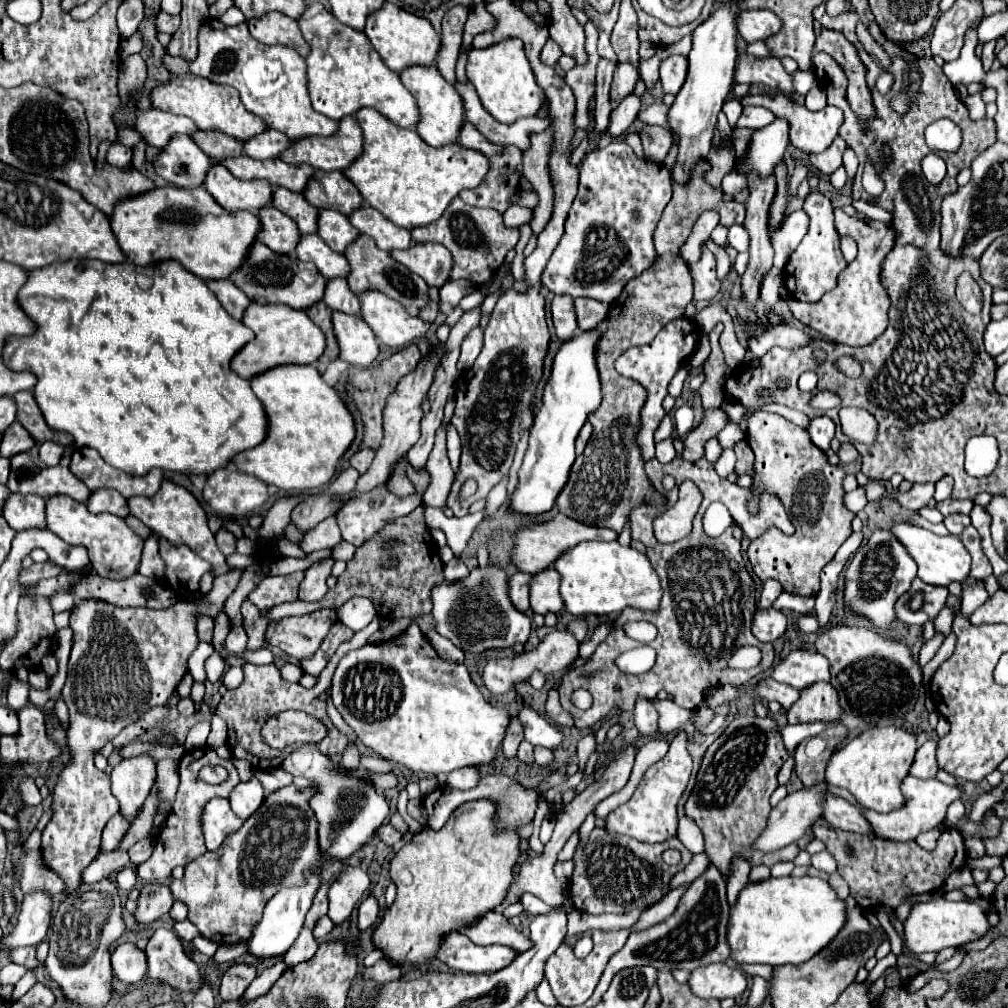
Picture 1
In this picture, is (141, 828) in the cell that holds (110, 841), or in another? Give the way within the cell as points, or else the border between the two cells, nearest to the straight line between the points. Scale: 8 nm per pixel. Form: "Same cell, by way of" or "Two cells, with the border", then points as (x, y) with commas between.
Two cells, with the border (117, 850), (122, 844), (124, 837), (127, 835), (128, 829), (130, 829), (130, 827), (133, 825), (133, 822), (136, 820), (136, 817)

